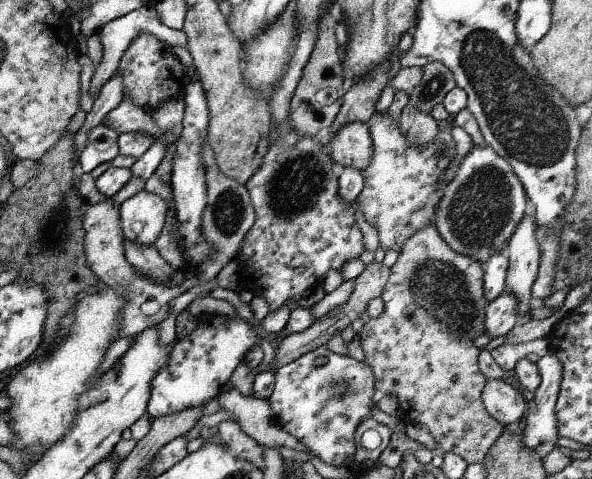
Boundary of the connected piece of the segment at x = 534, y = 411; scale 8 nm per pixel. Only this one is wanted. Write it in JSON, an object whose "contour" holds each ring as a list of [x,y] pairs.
{"contour":[[[550,351],[547,355],[540,357],[537,362],[542,377],[540,386],[534,391],[535,397],[528,402],[528,411],[525,415],[525,428],[522,433],[522,442],[526,448],[538,453],[542,458],[546,456],[558,443],[558,419],[555,413],[555,404],[558,398],[562,366],[558,357]]]}

